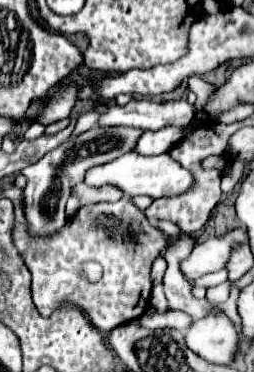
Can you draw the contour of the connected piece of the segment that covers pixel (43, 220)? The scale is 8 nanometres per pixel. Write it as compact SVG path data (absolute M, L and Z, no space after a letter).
M111 126L111 128L91 128L77 138L71 138L57 146L55 150L47 152L39 162L23 168L21 172L27 178L27 186L23 190L25 198L25 216L29 220L29 232L39 236L55 234L67 220L65 216L65 202L71 196L73 186L83 182L83 174L87 168L95 168L99 164L107 164L117 160L121 154L135 150L135 144L143 130L127 128L127 126Z

